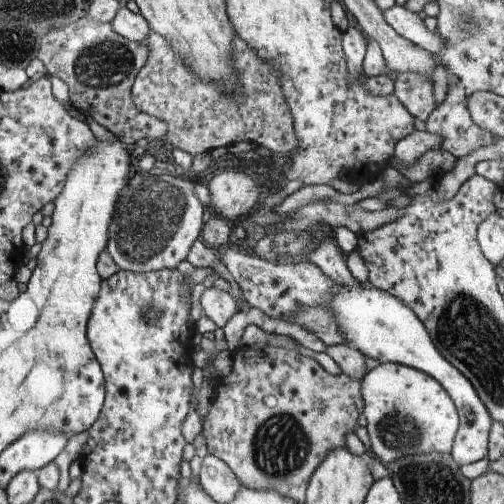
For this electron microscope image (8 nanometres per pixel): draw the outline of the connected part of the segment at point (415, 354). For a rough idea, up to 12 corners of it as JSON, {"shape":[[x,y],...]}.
{"shape":[[338,285],[327,302],[345,343],[428,373],[459,415],[452,457],[489,452],[492,418],[392,293]]}

